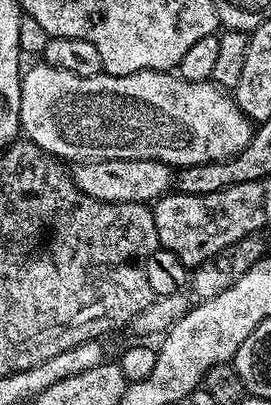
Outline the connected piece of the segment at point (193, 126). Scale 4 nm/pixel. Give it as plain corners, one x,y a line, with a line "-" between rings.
37,63
33,69
25,68
20,79
20,128
23,136
29,141
51,153
57,159
65,159
76,149
77,158
81,162
94,162
100,160
158,160
162,164
171,167
183,167
185,165
197,165
198,163
210,163
211,161
224,161
233,157
238,151
242,151
250,143
254,132
253,122
242,112
235,103
235,100
219,85
211,80
207,81
186,81
183,77
172,71
159,73
158,71
138,71
134,75
122,75
112,77
109,73
101,71
93,77
82,75
70,75
70,71
58,71
54,67

